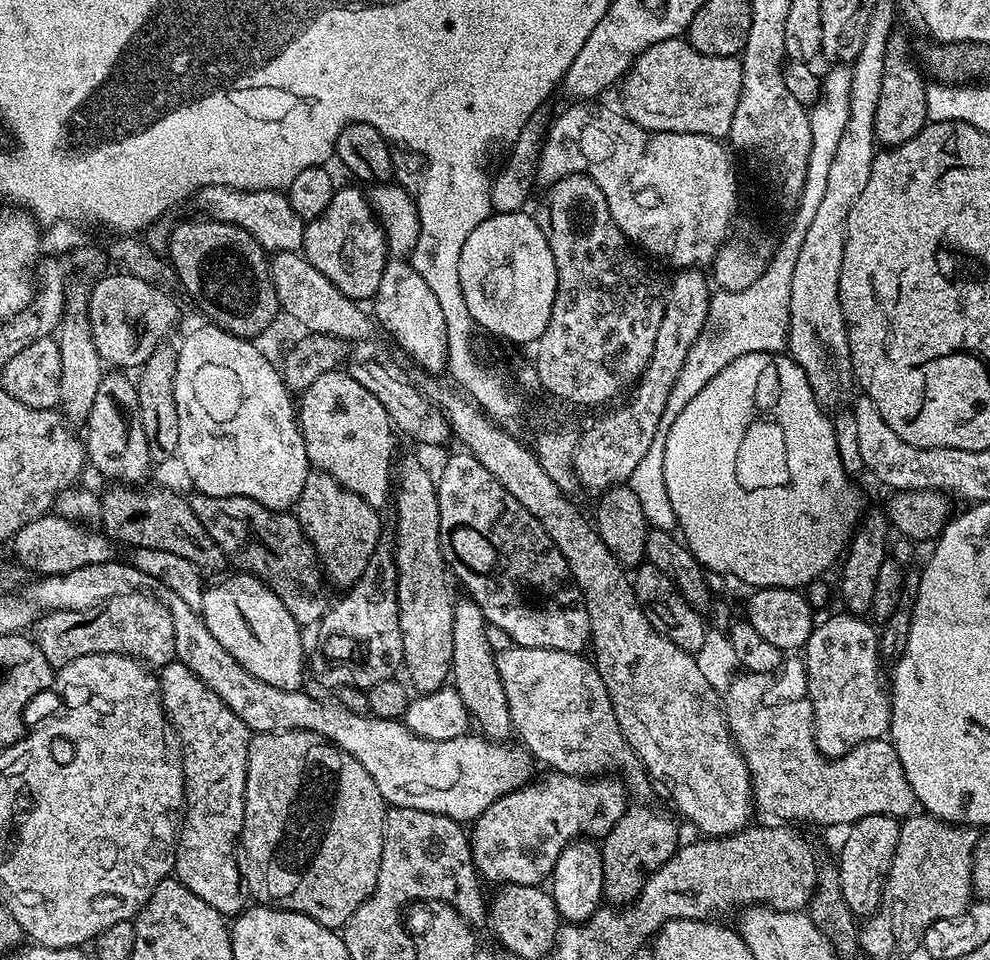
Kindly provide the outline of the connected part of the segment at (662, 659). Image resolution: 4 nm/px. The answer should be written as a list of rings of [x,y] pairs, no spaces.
[[[436,382],[424,388],[427,398],[440,407],[446,416],[455,439],[458,438],[463,443],[461,445],[472,456],[478,458],[478,462],[482,462],[482,466],[486,466],[486,470],[490,470],[494,478],[498,478],[500,485],[510,494],[514,494],[514,498],[518,498],[518,502],[522,502],[522,506],[526,506],[526,510],[530,510],[534,518],[538,518],[542,530],[546,530],[554,546],[562,550],[562,558],[566,558],[566,566],[580,592],[580,597],[584,600],[586,614],[590,620],[591,659],[605,682],[606,690],[609,691],[618,726],[640,761],[643,771],[668,791],[668,796],[676,803],[677,810],[700,831],[697,833],[708,838],[719,838],[743,832],[749,827],[751,820],[748,819],[751,818],[752,812],[754,813],[752,779],[746,762],[740,756],[739,748],[732,741],[732,735],[728,733],[728,721],[724,719],[721,697],[698,670],[695,655],[678,650],[674,642],[659,636],[654,626],[646,622],[646,614],[636,601],[633,581],[624,577],[626,568],[607,549],[593,523],[590,520],[588,522],[576,510],[568,501],[569,497],[550,478],[550,474],[542,470],[535,451],[531,447],[526,448],[512,435],[500,429],[503,427],[489,418],[475,403],[467,402],[461,393],[452,390]]]

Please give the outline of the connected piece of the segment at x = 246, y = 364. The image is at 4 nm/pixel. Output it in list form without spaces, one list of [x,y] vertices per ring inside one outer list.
[[[207,326],[208,328],[196,328],[184,341],[181,342],[180,348],[176,352],[177,370],[174,374],[174,401],[177,403],[178,412],[178,457],[185,465],[190,478],[194,484],[194,490],[201,495],[210,497],[228,497],[228,496],[244,496],[252,501],[258,502],[260,505],[266,506],[273,512],[283,512],[293,509],[298,498],[301,496],[302,488],[305,485],[311,469],[306,454],[306,446],[304,439],[300,433],[298,423],[298,408],[294,403],[293,393],[289,391],[287,385],[281,376],[281,369],[271,364],[258,349],[255,348],[251,339],[243,336],[232,336],[229,332],[224,332],[215,326]]]

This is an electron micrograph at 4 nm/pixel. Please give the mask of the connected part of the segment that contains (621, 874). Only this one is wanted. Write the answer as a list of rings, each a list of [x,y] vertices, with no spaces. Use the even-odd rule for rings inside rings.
[[[629,807],[600,844],[604,900],[612,906],[627,906],[642,890],[646,874],[665,864],[678,847],[676,824],[664,812],[652,808]]]

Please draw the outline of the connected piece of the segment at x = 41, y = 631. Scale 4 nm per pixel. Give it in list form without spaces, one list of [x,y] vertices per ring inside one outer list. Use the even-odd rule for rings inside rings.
[[[135,592],[134,594],[122,594],[110,600],[112,606],[98,622],[92,622],[92,628],[86,628],[84,632],[70,632],[74,624],[78,624],[76,612],[47,611],[41,615],[34,624],[34,639],[38,650],[46,654],[46,662],[52,664],[53,669],[59,670],[66,667],[74,658],[86,658],[86,654],[118,654],[130,656],[133,660],[143,662],[149,669],[159,670],[165,664],[176,659],[176,639],[174,638],[174,622],[171,614],[163,608],[152,596]]]

